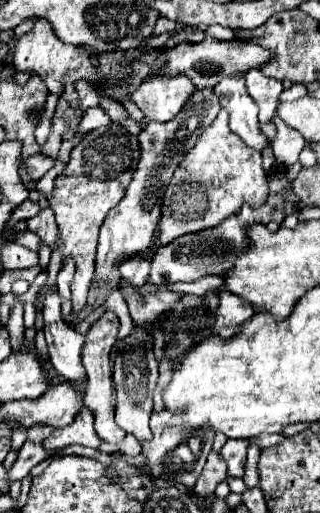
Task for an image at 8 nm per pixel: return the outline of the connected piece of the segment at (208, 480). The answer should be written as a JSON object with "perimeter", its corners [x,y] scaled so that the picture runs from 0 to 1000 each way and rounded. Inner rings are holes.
{"perimeter":[[[659,879],[647,891],[647,903],[634,910],[634,922],[616,934],[609,957],[622,969],[666,969],[672,949],[703,938],[709,930],[709,906],[697,899],[697,891],[678,879]]]}

